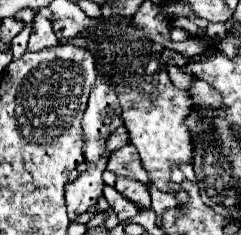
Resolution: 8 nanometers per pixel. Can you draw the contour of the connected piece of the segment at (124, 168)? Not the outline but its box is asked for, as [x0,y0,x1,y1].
[108,144,150,186]

